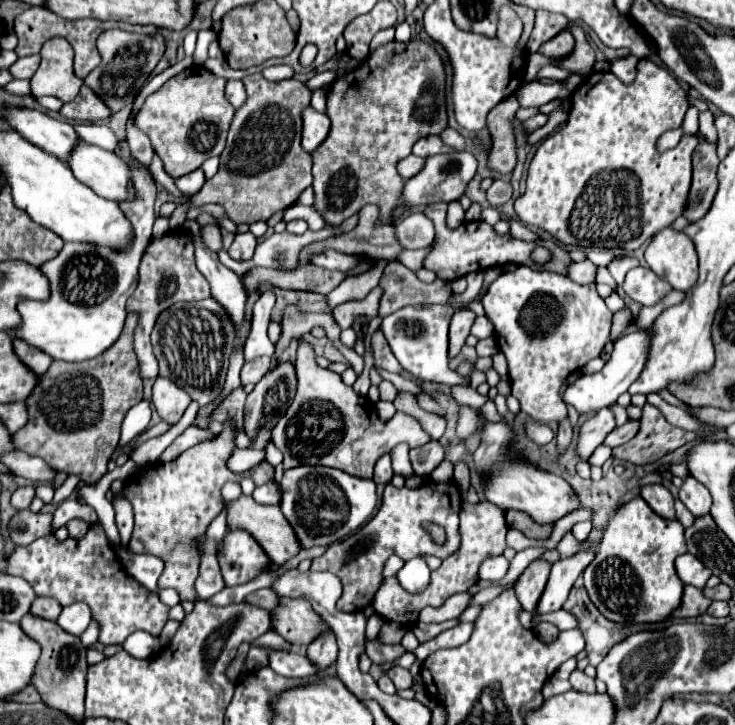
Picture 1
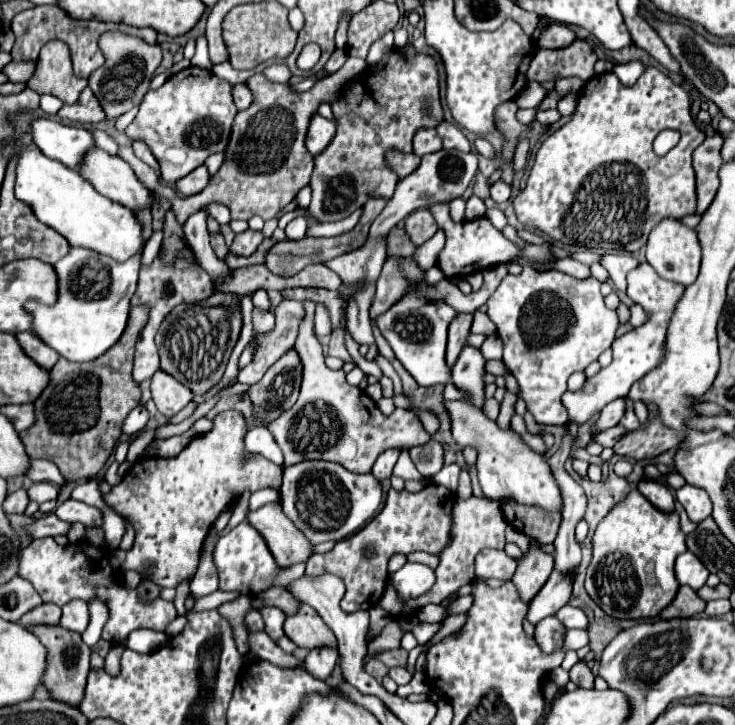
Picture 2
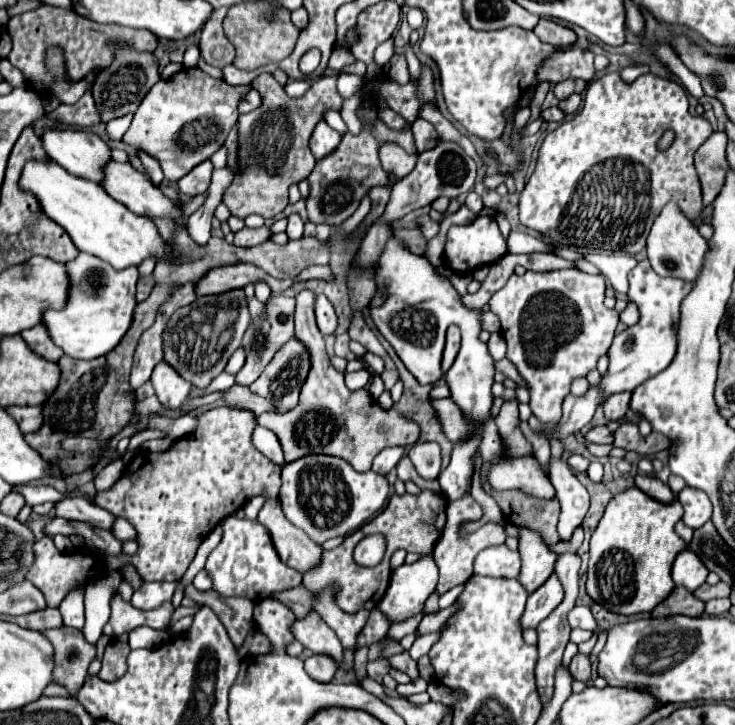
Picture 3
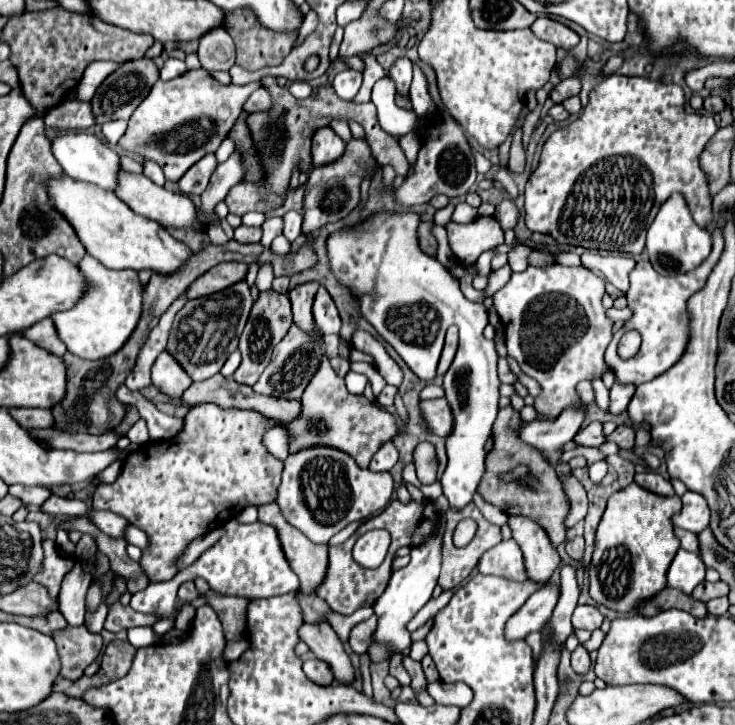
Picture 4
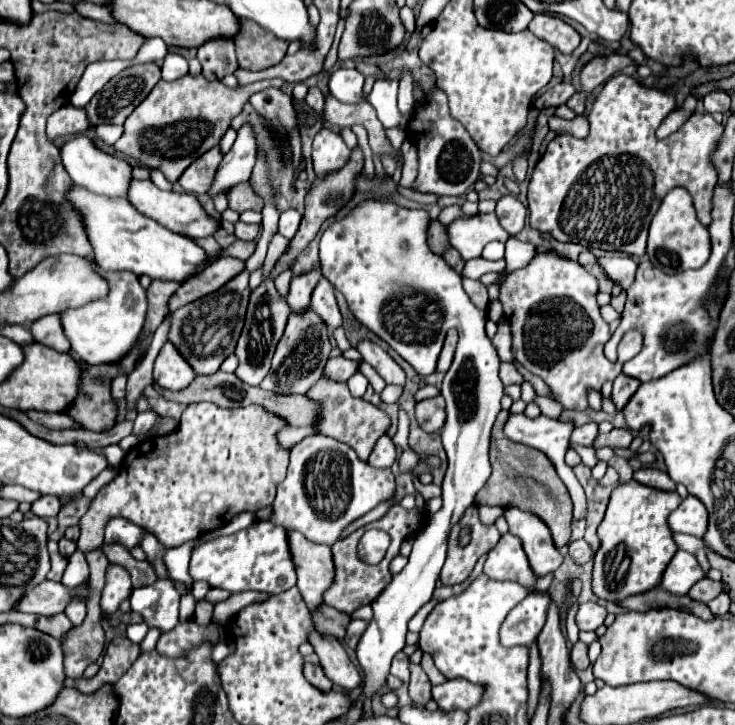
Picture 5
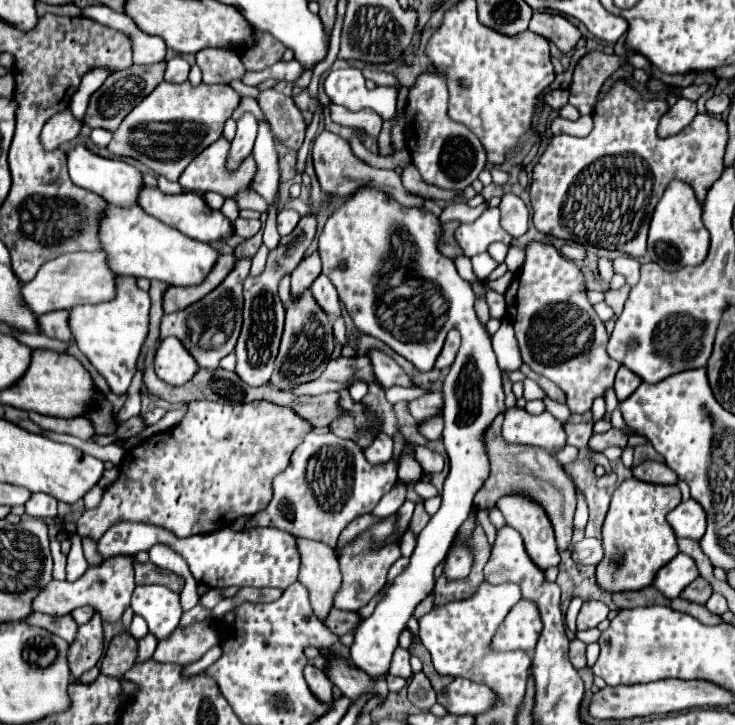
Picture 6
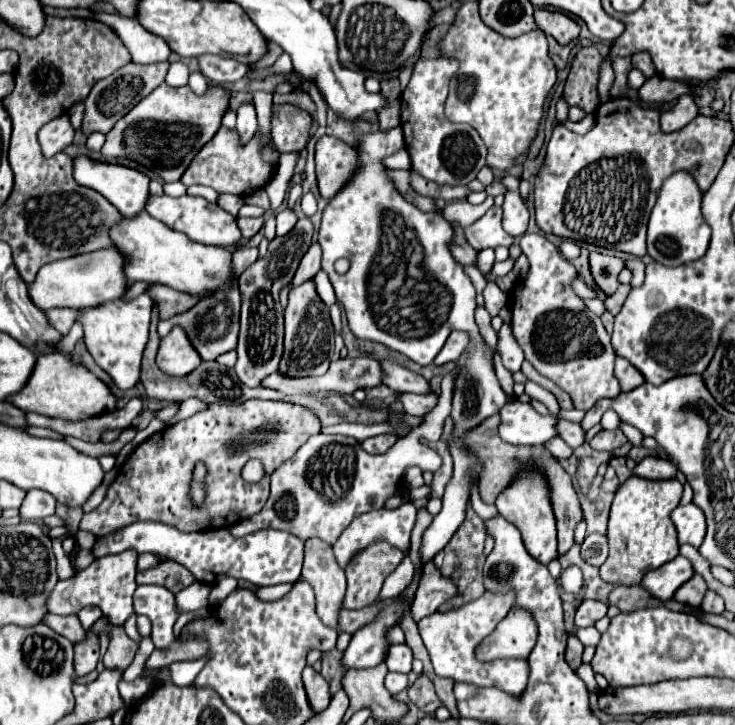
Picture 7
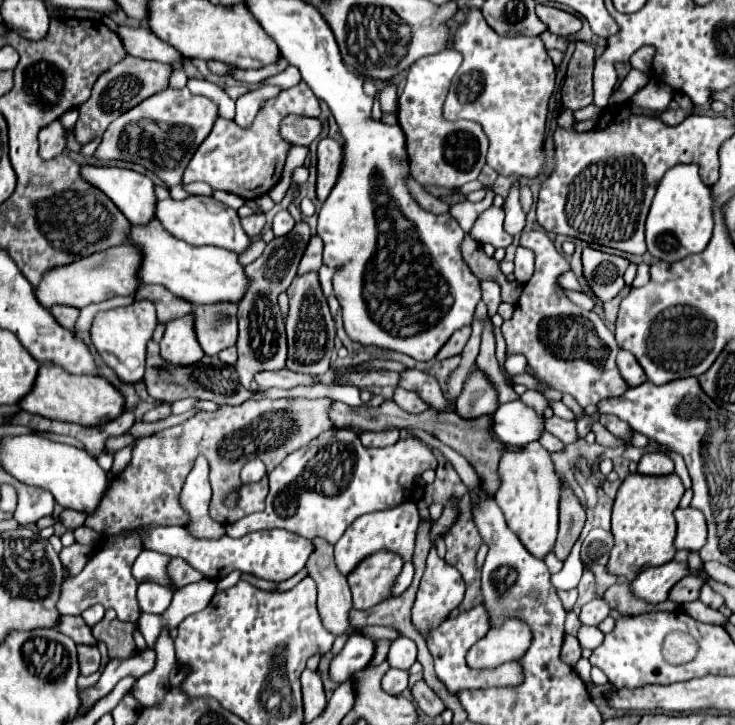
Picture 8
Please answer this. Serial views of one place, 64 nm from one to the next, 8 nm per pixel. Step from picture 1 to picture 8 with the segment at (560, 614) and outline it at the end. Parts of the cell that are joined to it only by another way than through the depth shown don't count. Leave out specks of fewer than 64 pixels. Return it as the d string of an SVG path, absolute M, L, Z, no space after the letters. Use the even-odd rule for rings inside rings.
M592 600L588 602L582 612L580 612L580 620L582 624L588 624L588 626L598 626L604 618L610 616L610 606L604 602L604 600Z

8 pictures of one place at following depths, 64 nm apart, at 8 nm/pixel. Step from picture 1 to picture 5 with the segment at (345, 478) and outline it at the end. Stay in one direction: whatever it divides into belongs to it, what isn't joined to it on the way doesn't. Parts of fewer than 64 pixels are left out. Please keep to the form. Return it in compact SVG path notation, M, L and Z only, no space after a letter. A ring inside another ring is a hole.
M306 436L290 450L286 478L278 484L268 522L286 530L302 532L308 540L332 546L342 530L376 504L394 494L394 474L390 468L372 468L344 442L330 436Z

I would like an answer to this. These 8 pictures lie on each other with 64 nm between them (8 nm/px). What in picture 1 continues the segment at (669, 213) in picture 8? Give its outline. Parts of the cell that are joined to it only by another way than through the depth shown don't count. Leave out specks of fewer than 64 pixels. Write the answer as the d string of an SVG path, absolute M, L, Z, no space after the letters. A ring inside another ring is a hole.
M670 226L656 232L646 246L646 264L680 292L698 280L698 252L692 238Z

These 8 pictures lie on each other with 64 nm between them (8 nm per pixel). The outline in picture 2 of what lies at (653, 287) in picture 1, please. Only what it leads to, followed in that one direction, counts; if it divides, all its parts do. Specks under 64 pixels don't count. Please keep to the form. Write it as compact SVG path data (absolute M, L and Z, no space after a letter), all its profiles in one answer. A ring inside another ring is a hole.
M642 262L632 272L628 272L626 294L630 296L630 300L638 302L644 308L648 320L642 326L638 326L638 328L634 328L634 330L630 330L624 336L618 336L614 340L614 344L612 344L614 358L612 358L612 364L608 368L602 368L594 378L588 378L586 384L582 386L582 390L578 390L578 392L567 390L563 394L562 403L568 410L568 422L576 422L576 424L588 422L608 402L612 402L620 396L626 396L634 382L638 382L640 378L644 378L648 372L652 372L654 368L658 368L664 362L668 324L670 324L674 308L676 308L678 300L682 298L684 290L686 290L686 286L660 278L648 262Z

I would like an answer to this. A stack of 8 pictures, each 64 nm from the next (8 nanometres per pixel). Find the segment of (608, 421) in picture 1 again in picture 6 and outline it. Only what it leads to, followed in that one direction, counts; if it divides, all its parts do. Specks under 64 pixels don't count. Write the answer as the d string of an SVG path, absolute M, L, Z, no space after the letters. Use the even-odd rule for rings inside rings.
M620 366L616 372L616 382L614 382L614 392L618 396L618 400L628 398L638 386L640 386L640 376L636 376L632 370L628 370L626 366Z

